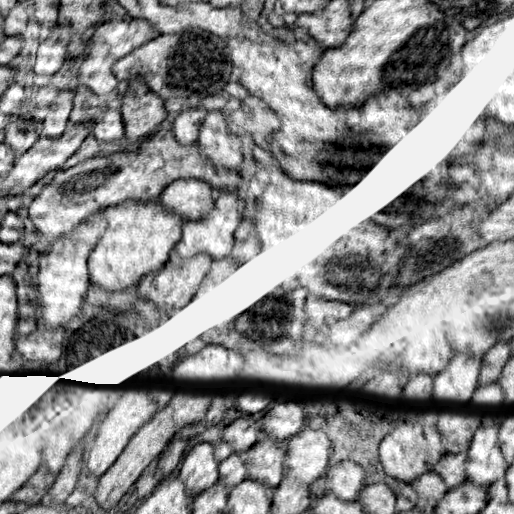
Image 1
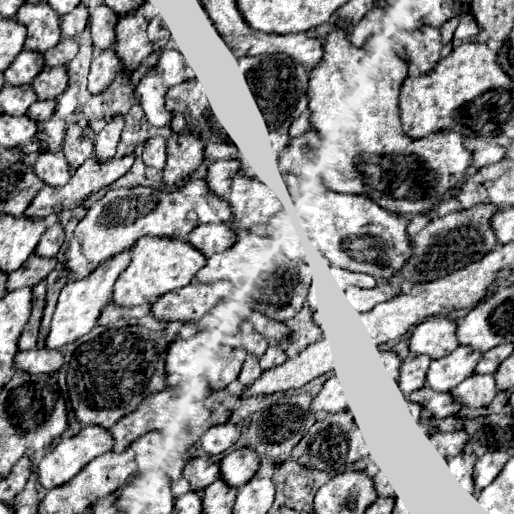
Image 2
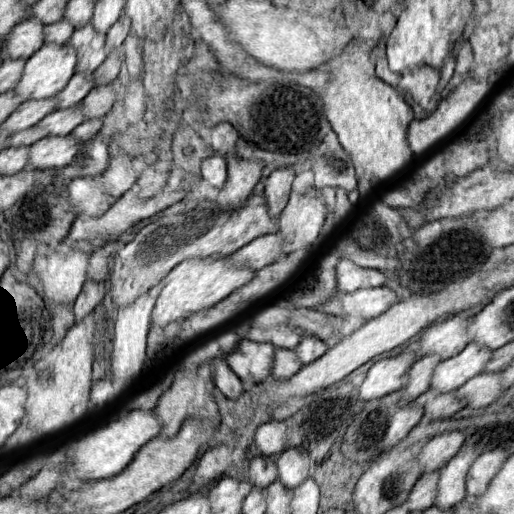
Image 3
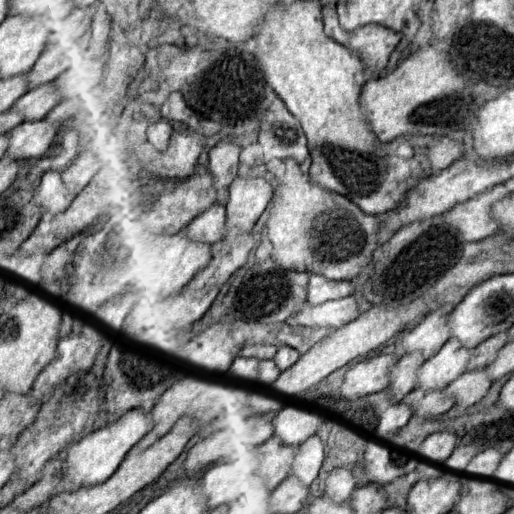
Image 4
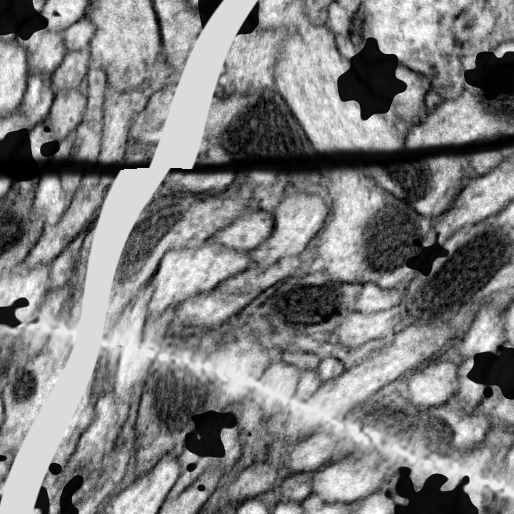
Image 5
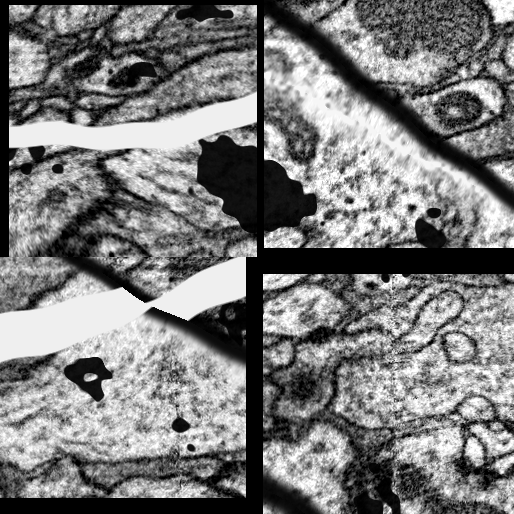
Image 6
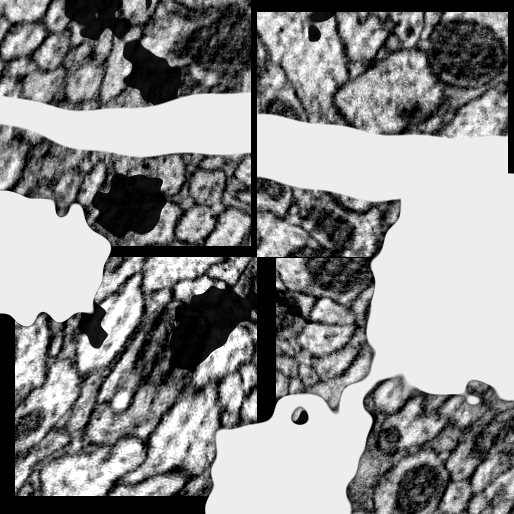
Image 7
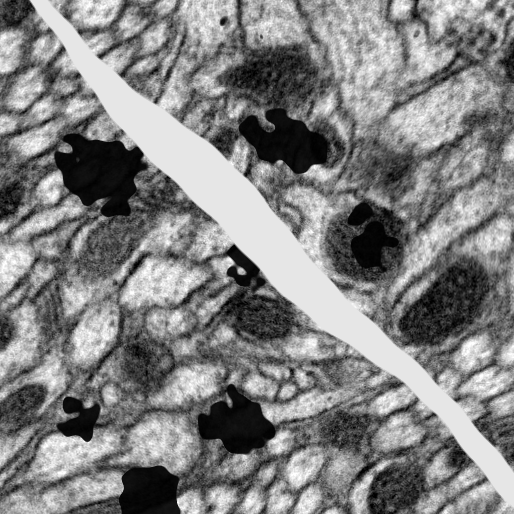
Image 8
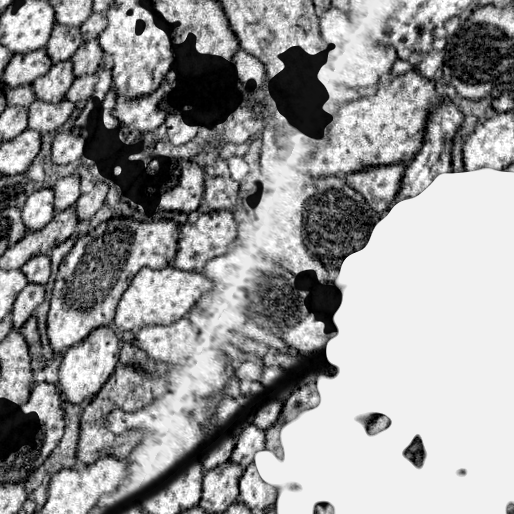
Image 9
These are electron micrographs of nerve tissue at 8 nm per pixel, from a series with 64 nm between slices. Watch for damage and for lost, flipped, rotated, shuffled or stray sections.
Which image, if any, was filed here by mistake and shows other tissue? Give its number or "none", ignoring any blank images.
6

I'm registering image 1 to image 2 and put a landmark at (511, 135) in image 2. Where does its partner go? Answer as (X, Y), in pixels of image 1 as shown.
(447, 77)

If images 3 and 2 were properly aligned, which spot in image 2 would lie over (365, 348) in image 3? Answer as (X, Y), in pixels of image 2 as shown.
(320, 362)

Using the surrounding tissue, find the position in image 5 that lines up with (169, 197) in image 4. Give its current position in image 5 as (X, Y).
(200, 207)

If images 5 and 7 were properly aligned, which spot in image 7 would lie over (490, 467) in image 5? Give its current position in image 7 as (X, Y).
(427, 468)

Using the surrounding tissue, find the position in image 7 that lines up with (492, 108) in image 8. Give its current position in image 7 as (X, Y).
(419, 102)

